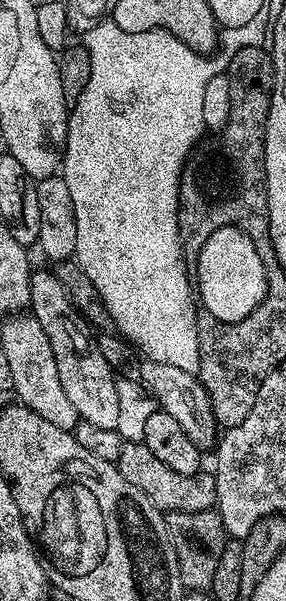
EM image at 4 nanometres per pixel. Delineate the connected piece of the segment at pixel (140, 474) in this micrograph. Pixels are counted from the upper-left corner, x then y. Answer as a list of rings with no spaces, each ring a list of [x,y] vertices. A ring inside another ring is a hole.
[[[144,442],[125,443],[116,467],[122,473],[122,477],[126,477],[130,485],[134,485],[134,489],[142,489],[142,493],[150,497],[153,505],[165,513],[169,511],[206,512],[213,510],[216,506],[216,478],[211,472],[201,471],[197,475],[174,473],[174,469],[162,465],[162,461],[158,461],[158,457],[150,453],[150,449]]]

